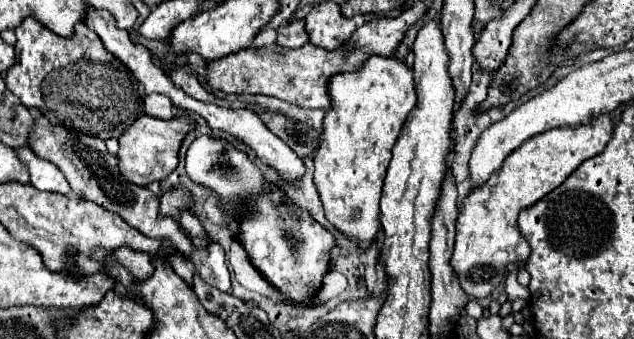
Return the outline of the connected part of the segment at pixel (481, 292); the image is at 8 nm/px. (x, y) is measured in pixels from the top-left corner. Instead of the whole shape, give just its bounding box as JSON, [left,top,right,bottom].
[450,115,612,297]

